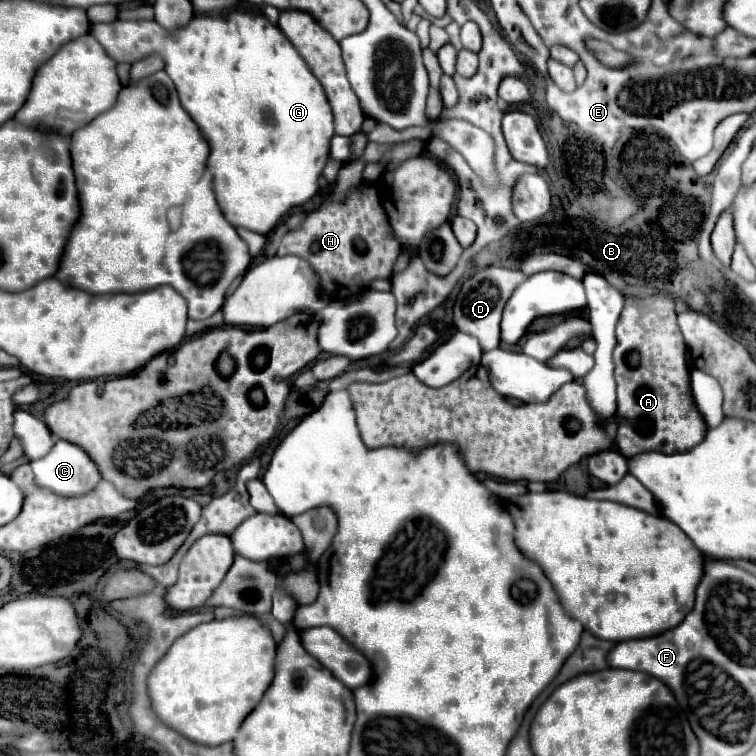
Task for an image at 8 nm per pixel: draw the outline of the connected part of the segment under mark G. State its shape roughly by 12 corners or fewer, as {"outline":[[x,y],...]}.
{"outline":[[261,12],[93,24],[163,58],[235,228],[319,192],[323,86]]}

